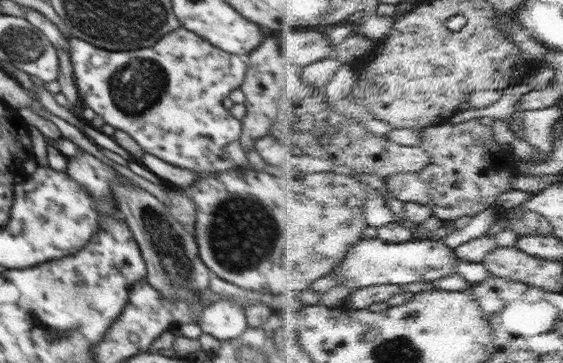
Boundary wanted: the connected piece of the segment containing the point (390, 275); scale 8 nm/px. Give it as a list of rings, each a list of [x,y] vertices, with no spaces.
[[[383,238],[361,239],[353,246],[346,259],[334,273],[343,279],[343,285],[359,290],[373,285],[433,282],[454,275],[459,271],[459,255],[453,247],[443,240],[412,240],[410,242],[390,242]]]

